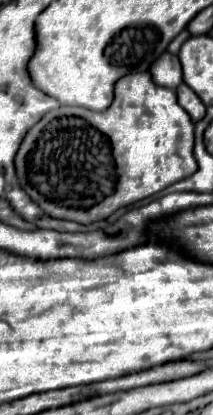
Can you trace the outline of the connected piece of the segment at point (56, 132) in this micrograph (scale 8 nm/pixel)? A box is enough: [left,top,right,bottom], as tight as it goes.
[16,72,196,224]

